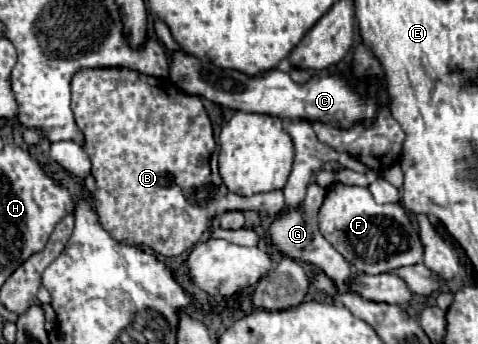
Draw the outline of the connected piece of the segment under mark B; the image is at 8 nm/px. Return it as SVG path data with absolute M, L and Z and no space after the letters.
M96 68L80 70L72 78L72 114L76 126L84 134L84 152L92 162L92 176L96 180L94 206L102 228L118 242L154 250L160 256L174 258L190 250L214 216L228 210L256 210L262 216L278 216L286 204L282 190L256 194L252 198L238 196L216 188L210 178L210 154L216 148L212 122L198 96L184 94L168 78L154 78L130 68Z

